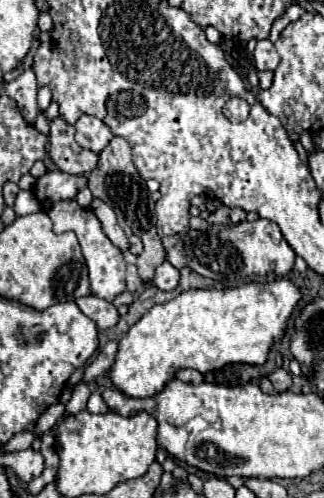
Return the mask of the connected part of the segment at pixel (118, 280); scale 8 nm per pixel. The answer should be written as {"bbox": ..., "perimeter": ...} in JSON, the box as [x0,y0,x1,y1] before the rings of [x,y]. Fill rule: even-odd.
{"bbox":[47,201,125,301],"perimeter":[[[57,201],[49,211],[47,211],[49,219],[53,221],[53,231],[55,233],[65,233],[65,231],[75,231],[79,245],[81,245],[81,253],[85,257],[87,269],[89,269],[89,281],[91,281],[91,293],[111,301],[115,295],[125,291],[125,261],[123,261],[123,253],[107,239],[107,235],[103,233],[103,227],[99,223],[99,219],[95,217],[95,213],[91,209],[83,209],[77,201]]]}

